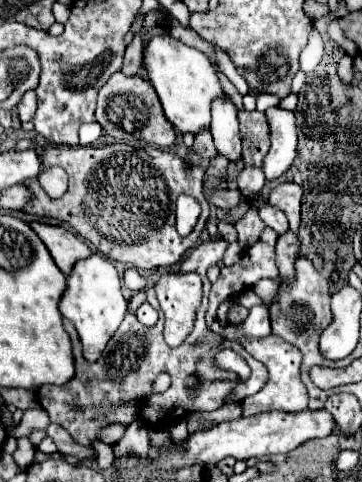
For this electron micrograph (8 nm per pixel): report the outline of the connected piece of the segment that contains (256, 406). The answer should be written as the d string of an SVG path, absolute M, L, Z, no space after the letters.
M265 336L265 338L243 338L241 346L259 362L263 362L269 370L269 380L263 386L261 392L245 398L241 402L243 416L255 416L269 410L283 410L283 412L301 412L307 408L307 388L303 386L299 378L299 366L301 366L301 352L287 344L283 338L277 336Z

